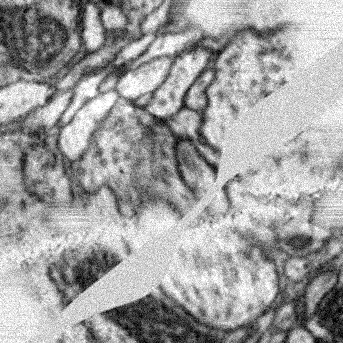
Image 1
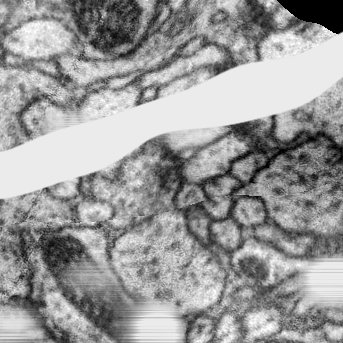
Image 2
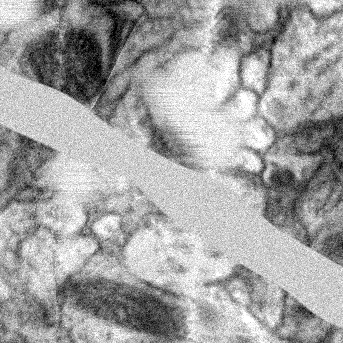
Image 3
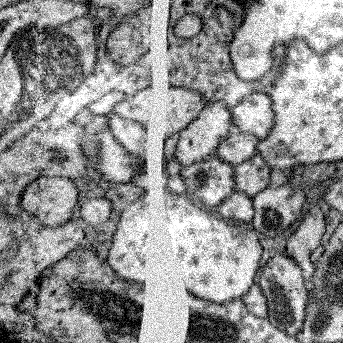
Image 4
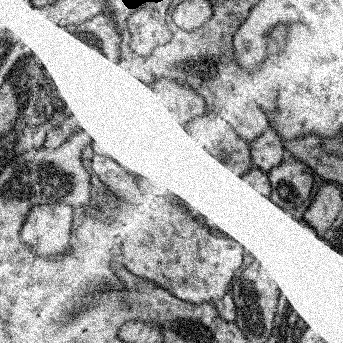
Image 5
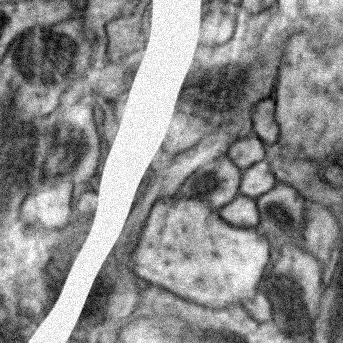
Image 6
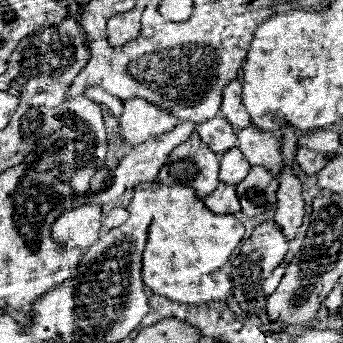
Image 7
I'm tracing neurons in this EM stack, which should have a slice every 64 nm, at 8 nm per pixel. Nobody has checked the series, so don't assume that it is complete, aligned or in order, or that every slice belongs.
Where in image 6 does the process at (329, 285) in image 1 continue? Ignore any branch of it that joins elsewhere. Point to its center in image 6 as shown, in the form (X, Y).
(323, 226)

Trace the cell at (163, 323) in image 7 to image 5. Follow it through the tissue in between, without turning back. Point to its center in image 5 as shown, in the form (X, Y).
(140, 333)

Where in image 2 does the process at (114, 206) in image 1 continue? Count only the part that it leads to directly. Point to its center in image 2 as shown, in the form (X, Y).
(95, 215)

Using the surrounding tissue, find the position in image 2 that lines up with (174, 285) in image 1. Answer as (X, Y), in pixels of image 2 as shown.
(121, 265)

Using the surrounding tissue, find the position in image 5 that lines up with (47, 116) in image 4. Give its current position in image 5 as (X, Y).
(38, 144)

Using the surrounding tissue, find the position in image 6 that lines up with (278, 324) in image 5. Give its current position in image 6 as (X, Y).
(327, 318)

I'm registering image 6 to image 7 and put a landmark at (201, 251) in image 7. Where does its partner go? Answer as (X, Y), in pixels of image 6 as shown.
(227, 266)

